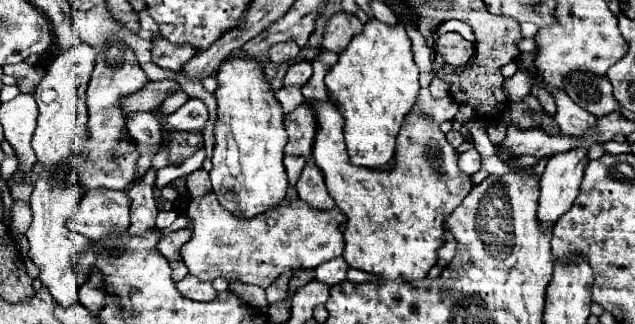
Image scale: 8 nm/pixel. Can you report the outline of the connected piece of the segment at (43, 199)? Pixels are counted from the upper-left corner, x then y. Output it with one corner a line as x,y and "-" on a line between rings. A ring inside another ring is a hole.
70,171
70,187
64,191
54,189
46,179
38,179
32,191
30,207
32,207
32,225
26,231
26,237
30,241
30,259
40,271
40,281
44,287
48,287
50,295
54,297
56,305
70,307
78,301
80,287
88,281
88,273
92,271
92,265
96,261
96,251
92,251
90,239
84,239
82,235
68,231
66,221
74,213
76,203
84,195
80,187
76,187
76,173

